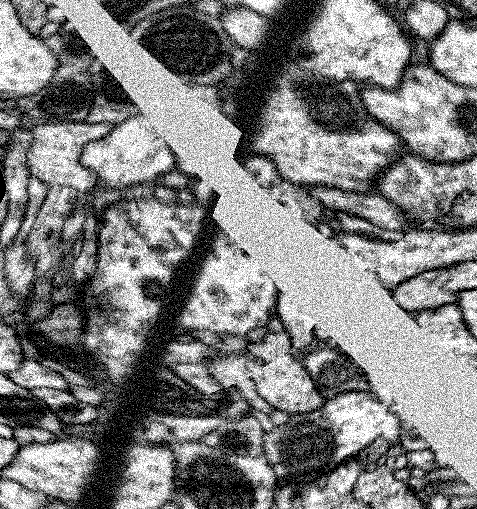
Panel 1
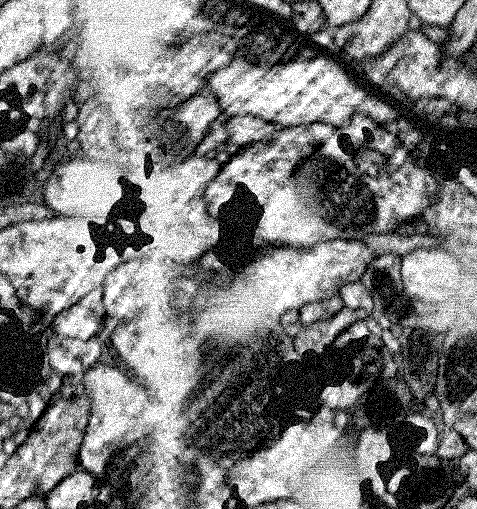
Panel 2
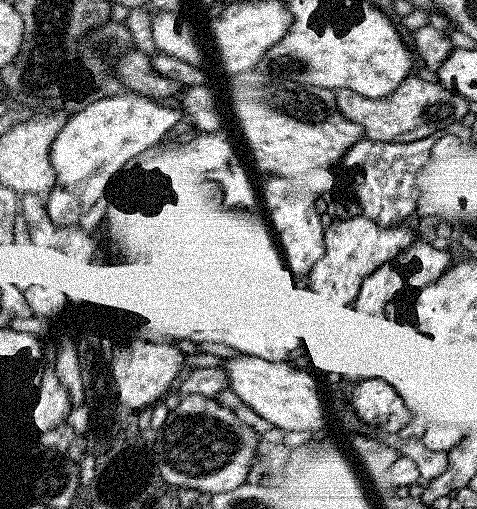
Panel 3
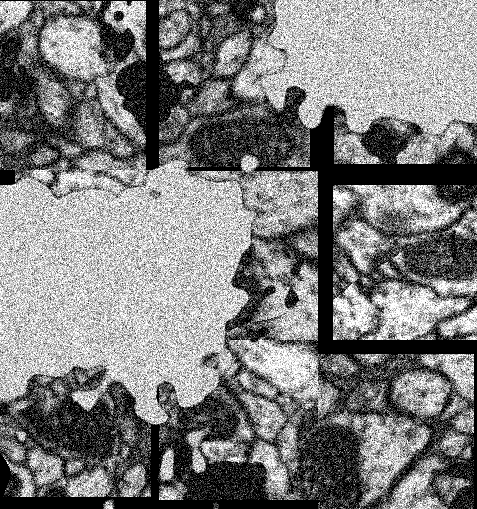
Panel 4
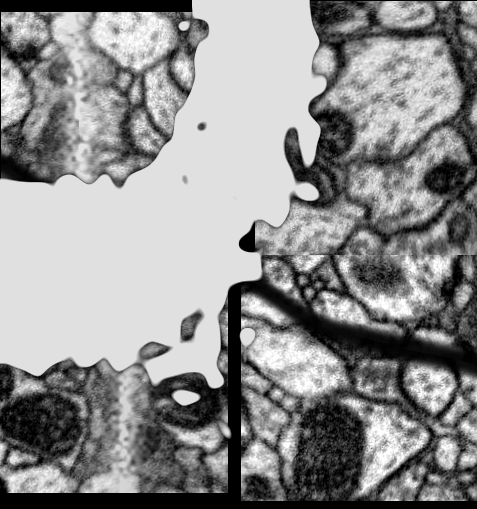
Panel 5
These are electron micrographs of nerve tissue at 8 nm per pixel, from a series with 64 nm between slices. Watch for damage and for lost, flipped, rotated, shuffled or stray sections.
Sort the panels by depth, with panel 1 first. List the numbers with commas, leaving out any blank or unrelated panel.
1, 3, 5, 4, 2

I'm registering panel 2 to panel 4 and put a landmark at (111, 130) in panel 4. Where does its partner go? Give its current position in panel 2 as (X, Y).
(389, 64)

